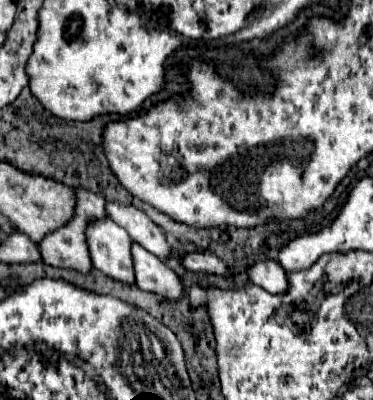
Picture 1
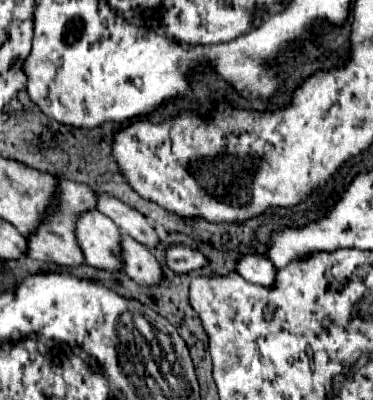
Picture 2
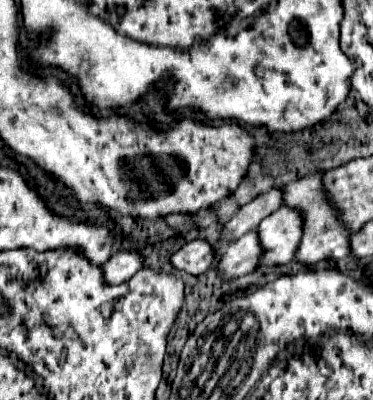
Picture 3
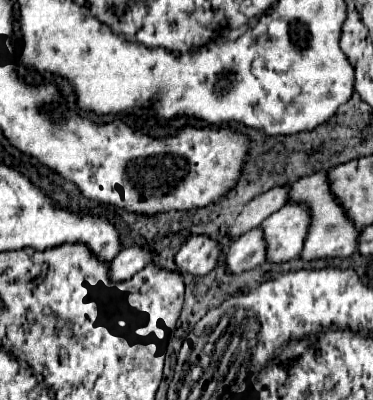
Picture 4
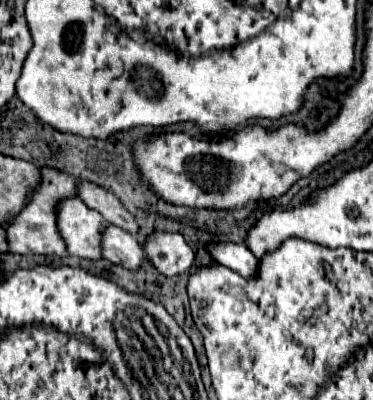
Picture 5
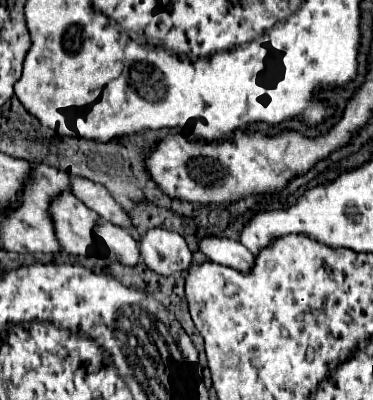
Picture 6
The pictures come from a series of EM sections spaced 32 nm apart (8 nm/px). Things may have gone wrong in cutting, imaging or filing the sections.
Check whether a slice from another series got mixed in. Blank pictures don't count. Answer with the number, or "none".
none

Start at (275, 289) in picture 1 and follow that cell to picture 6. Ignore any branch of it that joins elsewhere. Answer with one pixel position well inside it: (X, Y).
(227, 251)

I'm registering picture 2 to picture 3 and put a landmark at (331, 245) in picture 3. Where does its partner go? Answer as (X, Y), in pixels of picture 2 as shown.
(41, 245)

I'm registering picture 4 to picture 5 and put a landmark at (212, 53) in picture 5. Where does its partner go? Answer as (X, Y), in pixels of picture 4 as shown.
(160, 53)

